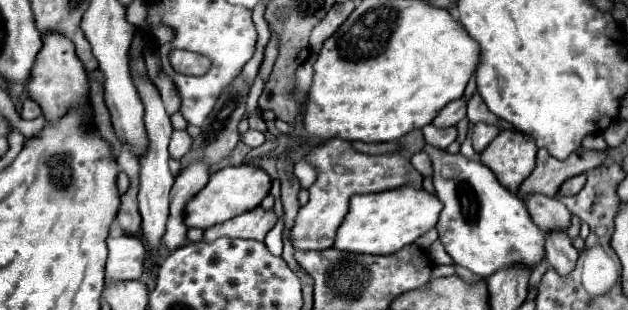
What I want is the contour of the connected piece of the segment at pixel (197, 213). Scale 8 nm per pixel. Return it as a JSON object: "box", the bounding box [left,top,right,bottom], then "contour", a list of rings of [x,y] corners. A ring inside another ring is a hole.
{"box":[184,165,270,229],"contour":[[[238,165],[238,167],[224,167],[214,171],[206,187],[186,203],[186,217],[184,217],[186,227],[208,229],[216,223],[224,223],[244,211],[258,207],[260,201],[270,191],[270,177],[266,173],[264,175],[258,173],[262,173],[262,169],[256,165]]]}

